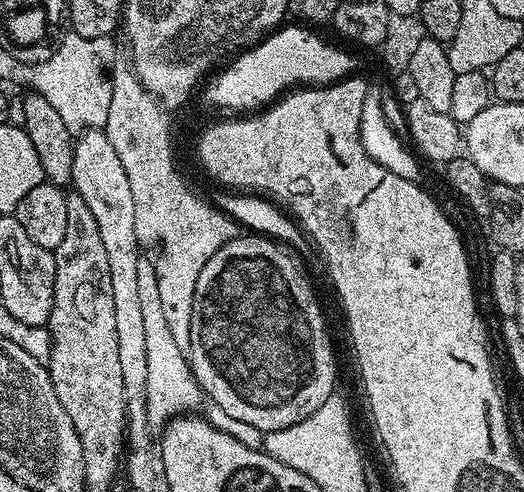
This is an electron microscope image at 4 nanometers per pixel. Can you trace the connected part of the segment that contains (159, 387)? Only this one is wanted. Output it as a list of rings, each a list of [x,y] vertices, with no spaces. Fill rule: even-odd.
[[[139,262],[136,266],[136,295],[140,297],[140,307],[144,318],[145,358],[148,360],[148,394],[146,410],[151,429],[158,430],[170,423],[175,416],[184,416],[195,411],[198,403],[203,403],[204,393],[199,388],[190,369],[190,361],[184,350],[176,346],[164,319],[164,309],[160,303],[160,286],[156,283],[153,263]]]

